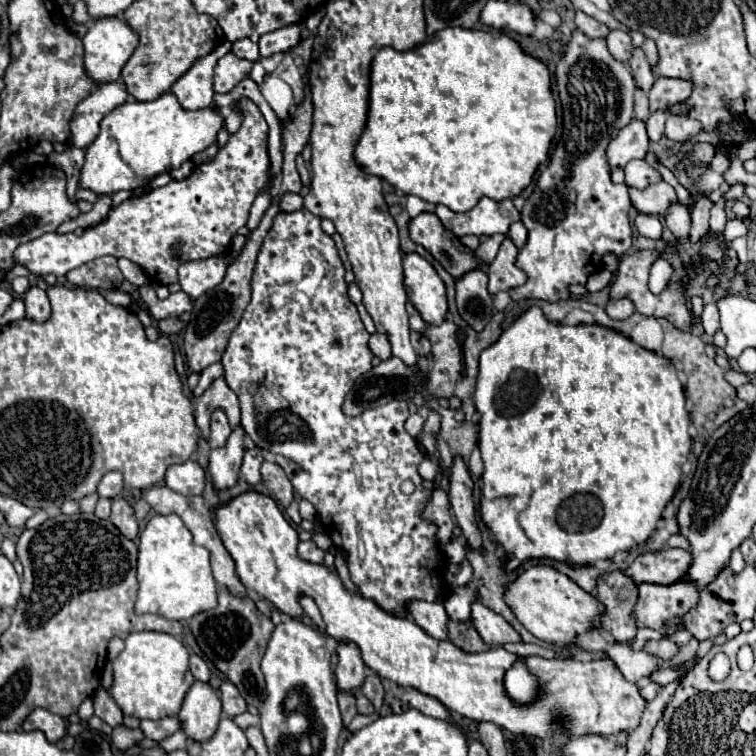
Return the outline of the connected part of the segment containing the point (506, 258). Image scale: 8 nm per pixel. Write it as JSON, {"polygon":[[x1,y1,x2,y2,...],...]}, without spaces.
{"polygon":[[505,236,495,260,487,266,491,294,497,294,501,290,507,292,507,290,513,290,513,288,525,284,527,274,521,268,517,268,517,264,515,264,517,254,519,254,519,248,513,244,513,240,509,236]]}

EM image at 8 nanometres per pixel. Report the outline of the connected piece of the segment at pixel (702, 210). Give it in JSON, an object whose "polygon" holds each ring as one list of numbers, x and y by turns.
{"polygon":[[701,198,695,202,691,210,691,230,689,230,689,240,699,242,707,232,709,232,709,210,713,202,709,198]]}

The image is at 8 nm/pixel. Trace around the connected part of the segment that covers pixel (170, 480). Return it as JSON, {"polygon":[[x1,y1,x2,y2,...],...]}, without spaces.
{"polygon":[[187,460,183,464,175,464,167,468,165,486,183,496,197,496,205,486,205,472,197,464,197,460]]}

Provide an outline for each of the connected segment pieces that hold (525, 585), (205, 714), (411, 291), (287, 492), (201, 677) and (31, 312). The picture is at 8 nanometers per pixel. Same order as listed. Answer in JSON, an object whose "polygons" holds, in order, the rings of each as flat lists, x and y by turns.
{"polygons":[[[541,564,531,566,513,584,507,586,505,602,511,606,517,620,533,636,559,648,573,646,575,636,595,628,601,622,601,616,605,614,605,606,595,596,581,590,569,576,557,572,551,566]],[[195,682,177,714,181,722,181,730,193,742,207,742,219,724,221,716,221,700,219,694,211,688,211,684]],[[415,252,403,256,403,286,409,302,427,324,441,324,445,320,445,284,435,268]],[[263,462,261,476,263,476,263,484,273,494,273,498,287,508,293,500,293,486,291,480,285,476,283,468,275,462]],[[191,656,191,672,193,672,193,676,199,680,199,682,209,682,209,668,207,668,207,664,199,658,199,656]],[[31,286,25,292,23,302,25,302,25,308,27,308,27,318,31,318,31,320,47,320,47,316,51,314,47,292,41,290,39,286]]]}

